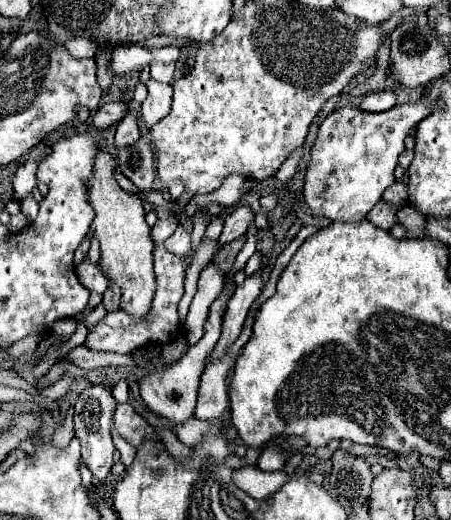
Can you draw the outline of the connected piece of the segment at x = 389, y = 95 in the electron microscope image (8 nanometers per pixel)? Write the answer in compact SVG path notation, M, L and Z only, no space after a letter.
M391 89L379 91L379 93L369 93L361 101L357 101L357 109L367 111L367 113L383 113L395 105L395 93Z

